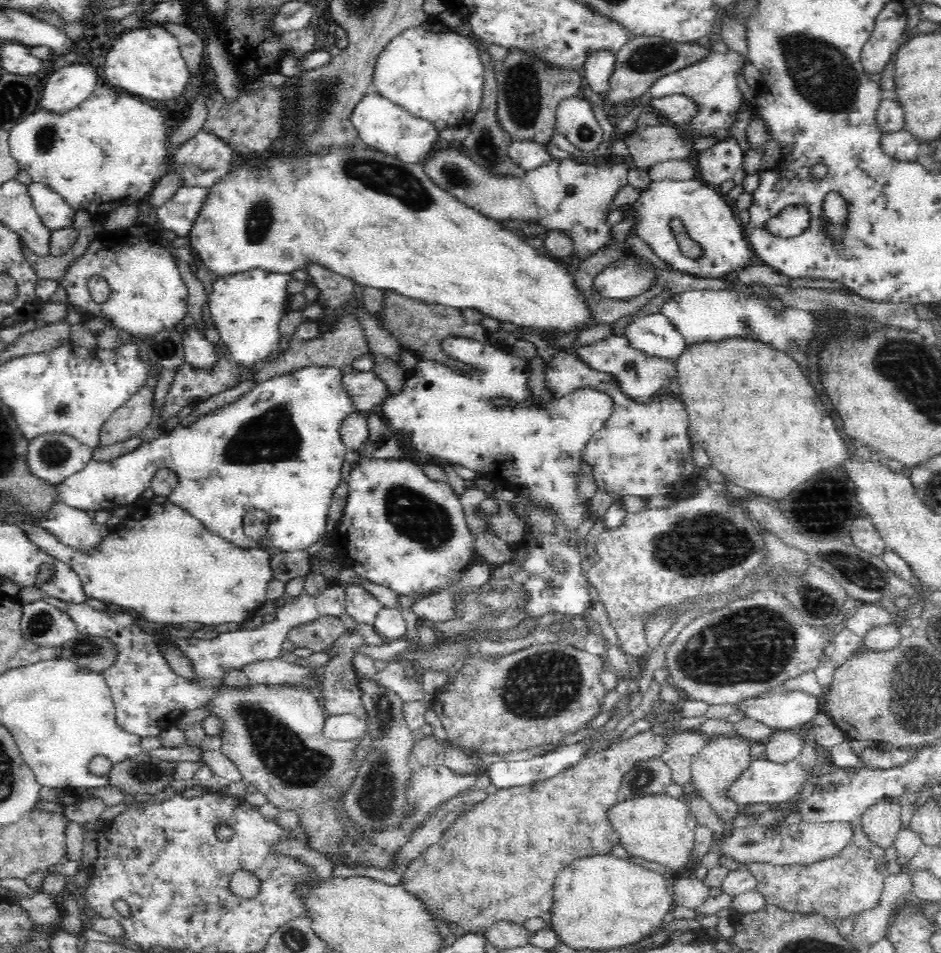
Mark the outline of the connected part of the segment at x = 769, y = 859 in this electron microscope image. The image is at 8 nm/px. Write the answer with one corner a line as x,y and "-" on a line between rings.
801,821
799,824
774,826
774,830
762,842
748,842
746,846
732,846
717,838
716,844
720,849
720,856
730,856
742,867
750,863
768,863
769,865
811,865
827,858
836,856
844,850
854,836
853,824
850,822
816,822

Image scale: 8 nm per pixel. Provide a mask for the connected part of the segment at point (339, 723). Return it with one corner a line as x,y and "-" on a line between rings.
352,714
330,715
323,731
333,744
354,743
367,735
369,724

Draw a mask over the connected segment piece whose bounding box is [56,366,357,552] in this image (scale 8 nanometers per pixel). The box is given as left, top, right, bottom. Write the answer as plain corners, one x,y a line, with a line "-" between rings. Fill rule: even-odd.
305,366
300,370
282,373
274,378
266,380
266,382
256,384
252,390
246,392
246,394
241,396
236,402
232,402
232,404
227,404
222,408
217,408
208,414
202,415
187,427
179,424
174,429
165,431
158,438
150,442
142,441
140,446
136,447
136,450
132,450
132,452
128,454
120,455
118,458
108,461
90,460
80,472
68,476
62,484
57,486
58,500
75,509
83,511
100,510
107,512
109,515
114,508
133,504
137,499
142,497
146,489
151,486
151,481
156,472
162,470
162,468
168,468
174,470
179,479
178,487
170,494
168,500
176,504
176,506
187,510
194,518
202,521
209,531
212,531
222,539
226,539
228,544
234,544
236,548
240,549
248,549
250,547
260,549
279,548
282,552
306,550
308,546
312,546
312,544
324,540
324,536
327,534
326,520
328,520
328,512
330,512
330,506
332,506
334,490
336,490
336,487
340,485
340,482
342,482
346,476
346,471
342,468
342,464
344,464
344,460
346,460
347,448
344,446
344,443
342,443
342,437
340,437
340,426
342,426
342,422
346,420
346,416
350,416
352,412
357,412
357,410
356,407
352,405
352,397
350,397
348,391
344,389
342,378
342,370
336,366
-
254,508
264,510
269,516
269,529
266,535
261,537
258,541
250,540
243,531
245,515

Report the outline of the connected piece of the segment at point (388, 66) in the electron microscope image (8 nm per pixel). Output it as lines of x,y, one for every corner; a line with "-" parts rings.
430,17
422,26
403,30
380,52
373,70
372,90
410,114
430,121
440,131
472,122
481,107
484,73
473,41

